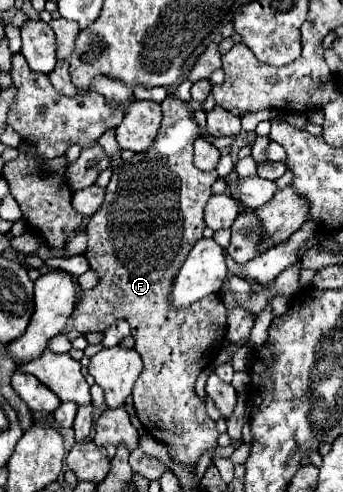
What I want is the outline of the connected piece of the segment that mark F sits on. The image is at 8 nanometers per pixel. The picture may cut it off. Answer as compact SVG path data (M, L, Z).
M169 95L169 97L161 103L161 107L163 107L163 121L161 121L161 127L159 127L159 133L157 133L153 145L151 145L147 151L137 153L133 159L125 161L119 169L113 171L113 177L111 177L111 181L109 181L109 185L107 185L107 195L105 195L105 201L103 201L101 209L99 209L95 215L91 215L91 219L89 219L89 225L87 225L87 229L85 229L85 233L87 233L87 251L85 251L85 257L87 257L91 269L99 275L99 283L97 283L93 289L81 293L81 297L79 297L77 305L75 305L73 325L75 325L75 329L77 329L79 333L91 333L91 331L105 331L105 329L107 329L113 321L117 321L117 319L129 321L129 325L131 325L131 337L135 339L135 347L133 347L133 349L135 349L135 351L141 355L141 359L143 359L143 371L141 371L141 375L139 375L139 379L137 379L137 383L135 383L135 387L133 387L133 405L135 405L137 417L139 417L139 421L143 423L143 427L147 429L147 433L149 433L153 439L157 439L159 443L165 443L165 445L169 445L169 447L175 449L175 453L173 453L173 457L171 457L175 463L191 467L191 465L197 465L199 457L201 457L207 449L217 447L217 437L219 437L219 433L217 433L217 429L215 429L215 421L213 421L213 419L207 415L207 411L205 411L205 401L199 399L197 393L195 393L195 379L197 379L197 375L199 375L201 369L205 369L205 367L211 365L211 341L213 341L213 359L217 357L217 353L219 353L221 347L223 347L227 311L225 311L225 305L223 305L223 301L221 301L219 295L209 295L209 297L205 297L205 301L193 303L191 309L185 309L185 313L177 313L177 311L169 305L167 293L169 293L169 287L171 287L171 283L173 283L173 277L177 275L179 267L181 267L183 261L187 259L189 251L191 251L193 245L203 237L203 229L205 229L203 211L205 211L205 203L207 203L209 197L213 195L213 193L211 193L211 185L215 183L217 173L215 173L215 171L205 173L205 171L199 171L199 169L193 165L193 141L201 135L201 129L199 129L199 125L197 125L195 119L193 119L193 107L191 107L189 103L183 103L183 101L175 99L173 95Z

